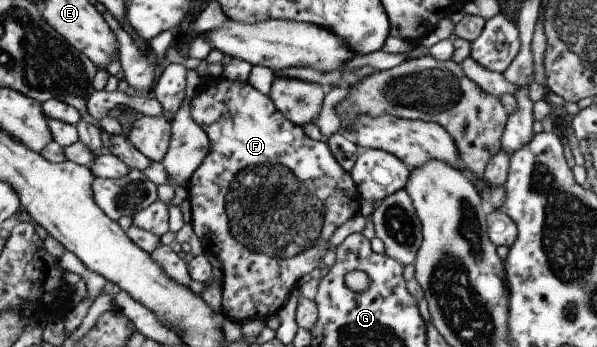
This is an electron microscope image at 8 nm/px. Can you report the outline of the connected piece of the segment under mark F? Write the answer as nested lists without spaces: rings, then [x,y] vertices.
[[[207,77],[200,78],[201,81],[196,92],[189,99],[190,114],[192,120],[206,132],[210,141],[210,152],[202,161],[202,164],[192,174],[188,182],[188,200],[191,204],[191,224],[196,236],[206,253],[214,254],[222,263],[222,301],[221,311],[231,321],[243,323],[244,320],[252,318],[266,320],[273,314],[278,313],[288,293],[298,287],[303,280],[308,278],[314,270],[318,270],[318,264],[324,254],[333,246],[329,244],[334,230],[344,224],[346,220],[358,214],[361,197],[349,172],[346,172],[336,162],[330,147],[323,141],[310,139],[301,126],[290,122],[275,106],[269,96],[258,92],[248,82],[238,82],[226,77],[216,77],[210,80]]]

